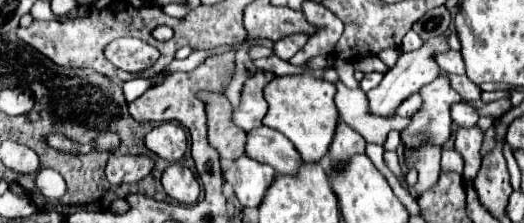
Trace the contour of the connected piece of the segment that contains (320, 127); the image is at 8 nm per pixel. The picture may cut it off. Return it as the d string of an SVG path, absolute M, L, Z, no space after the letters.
M311 73L273 77L265 87L265 101L269 105L269 111L263 117L263 125L283 133L295 145L303 161L315 163L329 151L337 121L339 121L333 95L335 95L335 85Z

